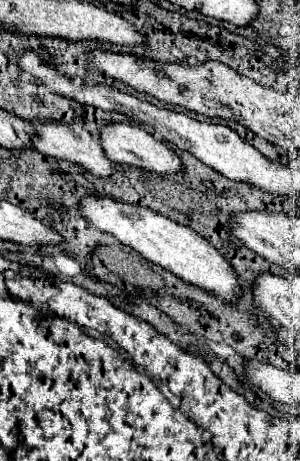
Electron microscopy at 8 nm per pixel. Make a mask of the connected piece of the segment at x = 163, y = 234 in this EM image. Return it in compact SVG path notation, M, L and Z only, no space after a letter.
M84 194L78 200L78 210L80 210L80 216L88 220L92 226L116 236L122 244L142 254L148 262L154 262L170 270L178 278L190 284L196 284L220 298L226 298L230 302L236 300L238 282L230 264L208 240L204 240L200 234L196 234L188 226L182 226L162 216L160 212L154 212L152 208L146 208L140 204L126 204L112 196L100 196L100 194Z

